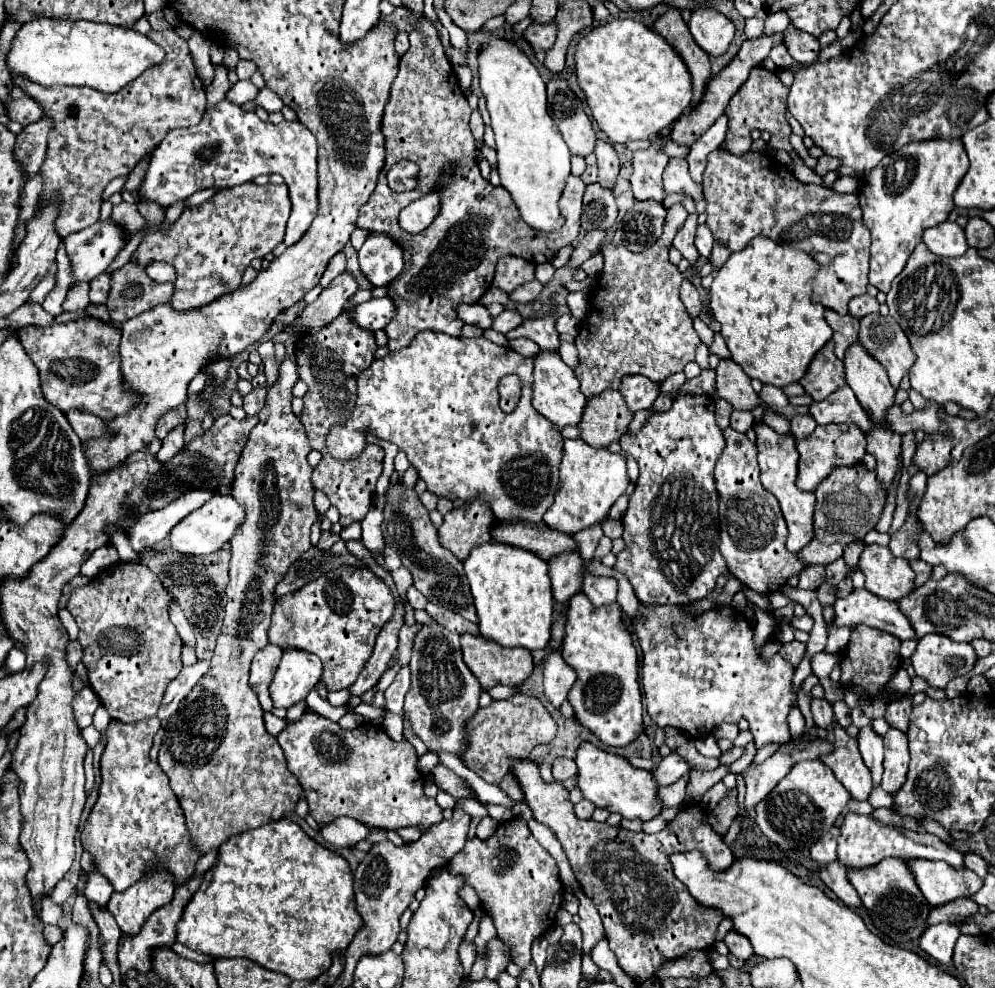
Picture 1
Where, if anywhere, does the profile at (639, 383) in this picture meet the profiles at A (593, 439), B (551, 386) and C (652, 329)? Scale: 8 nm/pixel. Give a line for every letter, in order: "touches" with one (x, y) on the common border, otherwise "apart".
A: touches (625, 401)
B: apart
C: touches (637, 374)

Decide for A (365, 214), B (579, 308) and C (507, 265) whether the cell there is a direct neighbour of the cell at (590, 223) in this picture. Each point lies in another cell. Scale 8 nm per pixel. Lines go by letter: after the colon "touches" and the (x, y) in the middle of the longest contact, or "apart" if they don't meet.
A: touches (581, 206)
B: apart
C: apart

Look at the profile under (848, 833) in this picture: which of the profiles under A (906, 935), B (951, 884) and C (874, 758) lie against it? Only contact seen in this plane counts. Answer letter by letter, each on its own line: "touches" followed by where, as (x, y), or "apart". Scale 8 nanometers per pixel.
A: touches (877, 862)
B: touches (937, 859)
C: apart

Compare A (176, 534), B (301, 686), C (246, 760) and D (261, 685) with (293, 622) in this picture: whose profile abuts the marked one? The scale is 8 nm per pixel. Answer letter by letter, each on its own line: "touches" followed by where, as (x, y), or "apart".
A: apart
B: touches (309, 652)
C: touches (271, 621)
D: touches (277, 645)

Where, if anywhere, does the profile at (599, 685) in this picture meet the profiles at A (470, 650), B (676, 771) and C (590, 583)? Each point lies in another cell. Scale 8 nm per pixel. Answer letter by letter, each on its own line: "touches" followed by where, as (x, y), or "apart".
A: apart
B: apart
C: touches (592, 602)

